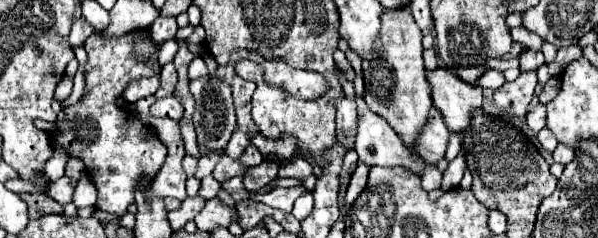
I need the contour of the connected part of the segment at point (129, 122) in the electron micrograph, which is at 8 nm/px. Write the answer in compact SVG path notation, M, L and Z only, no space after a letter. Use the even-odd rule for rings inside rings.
M94 33L86 39L84 49L88 49L86 65L86 87L88 95L84 101L64 109L66 119L62 119L54 129L54 143L64 145L72 157L78 157L86 165L86 173L98 189L96 209L114 213L122 217L128 205L134 203L138 183L142 177L154 179L162 169L168 147L152 133L134 113L126 113L114 101L122 95L128 81L138 77L148 77L160 71L158 63L138 63L132 59L132 35L118 39L104 39Z

